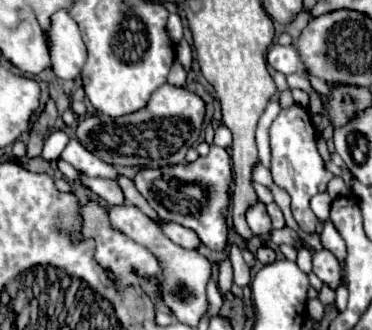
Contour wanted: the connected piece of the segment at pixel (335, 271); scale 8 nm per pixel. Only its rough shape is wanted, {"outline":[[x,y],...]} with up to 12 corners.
{"outline":[[301,238],[294,249],[312,251],[312,271],[336,291],[340,285],[338,259],[326,249],[313,251]]}

